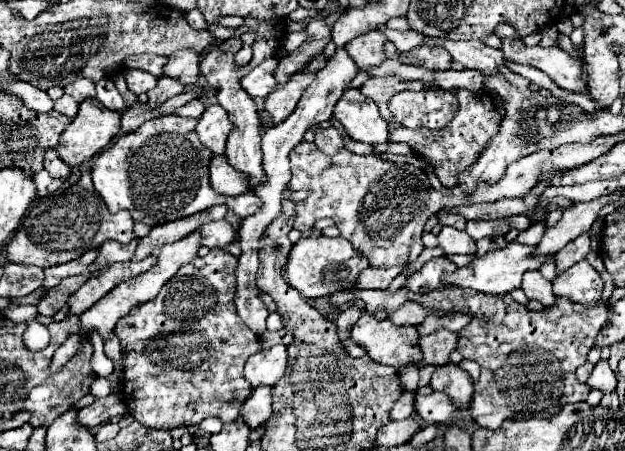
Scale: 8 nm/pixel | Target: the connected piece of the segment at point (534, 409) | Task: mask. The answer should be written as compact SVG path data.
M457 290L457 294L429 294L425 298L425 306L441 306L441 310L449 310L449 306L457 306L457 312L471 312L471 314L481 314L479 318L473 318L459 334L459 344L457 352L473 360L481 366L481 378L475 382L475 392L469 404L469 414L473 420L489 430L495 430L501 426L505 418L547 418L549 414L555 414L561 406L569 402L581 402L587 400L587 394L591 388L587 384L581 384L575 378L577 366L581 366L587 360L587 352L595 344L595 336L609 318L609 308L607 304L599 306L581 306L575 302L569 302L565 298L559 298L553 310L543 310L543 312L531 312L525 306L517 304L509 294L505 296L487 296L487 294L477 294L475 290Z

